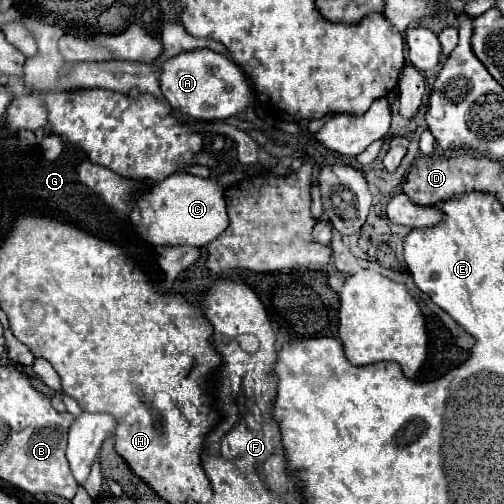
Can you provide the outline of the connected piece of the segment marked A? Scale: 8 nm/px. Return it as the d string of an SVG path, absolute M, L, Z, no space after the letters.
M212 49L182 51L162 63L160 89L168 103L192 121L218 121L228 119L248 105L254 105L254 95L246 83L242 69Z

